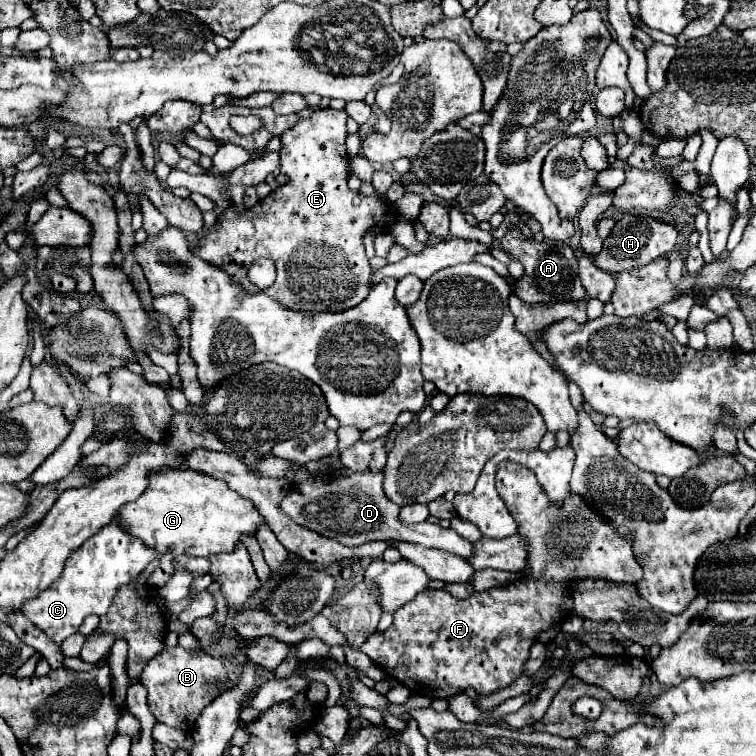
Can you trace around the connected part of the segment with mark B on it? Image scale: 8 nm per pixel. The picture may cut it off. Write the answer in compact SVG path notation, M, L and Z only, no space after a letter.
M179 645L163 649L141 673L141 683L149 691L149 711L155 715L155 719L187 733L195 729L195 721L201 711L221 693L221 689L215 691L215 685L221 681L227 681L227 669L223 661L205 655L205 651L187 651Z

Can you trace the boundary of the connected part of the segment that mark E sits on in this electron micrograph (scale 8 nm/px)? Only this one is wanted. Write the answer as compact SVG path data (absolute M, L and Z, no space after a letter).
M319 109L309 119L301 119L293 129L281 135L281 173L287 173L291 181L257 205L247 209L241 217L237 217L235 207L227 209L227 217L223 217L219 231L209 229L201 243L193 249L197 257L203 257L211 265L219 265L223 271L231 275L231 281L243 285L243 289L257 293L259 289L249 283L247 269L257 257L269 257L277 265L277 279L275 283L265 289L269 297L281 303L287 309L301 309L301 311L343 311L351 309L361 303L369 293L369 281L361 281L361 269L369 269L369 259L363 247L363 235L379 225L387 227L395 221L393 205L381 201L377 197L361 197L357 191L347 187L347 149L345 149L345 111L335 109Z

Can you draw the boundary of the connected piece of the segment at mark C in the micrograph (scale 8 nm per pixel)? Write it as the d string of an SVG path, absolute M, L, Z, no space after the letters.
M113 519L109 525L99 529L77 551L69 555L61 577L39 597L27 601L21 613L47 637L61 643L69 635L77 633L85 617L105 615L107 609L111 607L111 601L119 585L131 583L135 577L139 577L139 573L155 557L159 557L155 549L147 549L139 539L135 539L129 533L123 533L119 521Z

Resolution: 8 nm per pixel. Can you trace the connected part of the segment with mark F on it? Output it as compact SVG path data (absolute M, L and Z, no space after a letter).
M517 463L499 465L497 491L517 523L517 533L525 537L527 565L521 571L523 577L519 577L515 585L503 585L503 589L487 589L481 593L473 591L465 599L455 599L443 589L425 589L393 613L393 623L385 633L373 633L361 647L377 667L415 695L449 699L467 689L475 689L479 695L491 695L509 687L523 673L529 649L539 639L539 633L559 627L571 617L573 591L579 579L591 577L611 583L635 583L643 577L643 567L637 563L633 553L633 535L621 535L615 525L611 525L603 515L597 515L593 505L587 499L581 499L581 495L571 493L561 501L561 505L553 507L531 469Z

